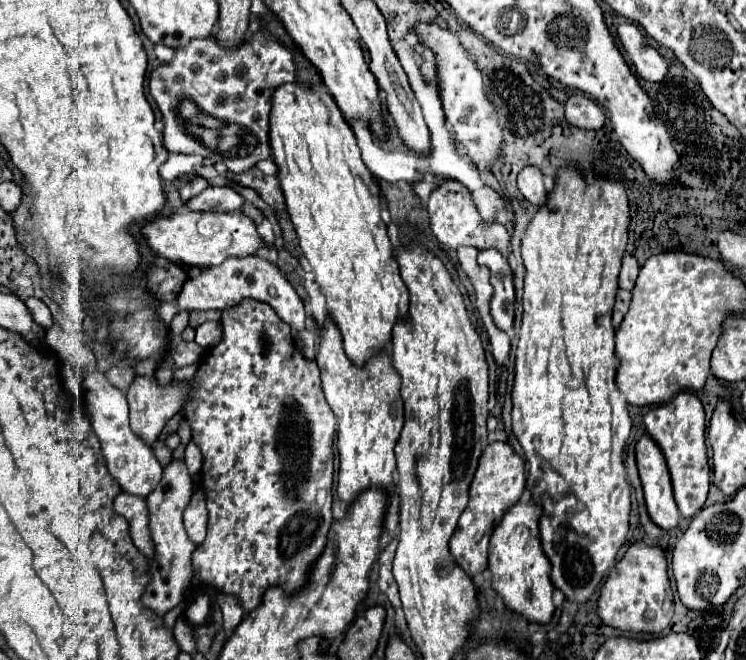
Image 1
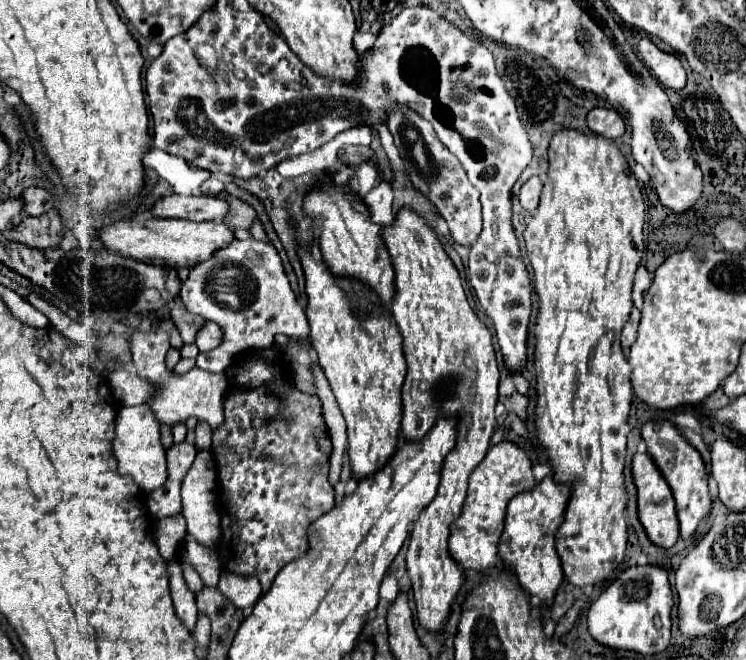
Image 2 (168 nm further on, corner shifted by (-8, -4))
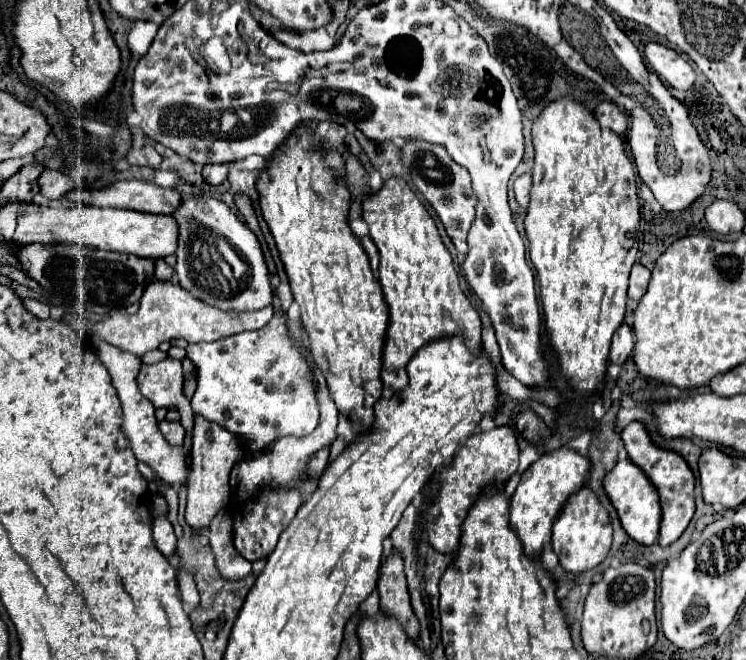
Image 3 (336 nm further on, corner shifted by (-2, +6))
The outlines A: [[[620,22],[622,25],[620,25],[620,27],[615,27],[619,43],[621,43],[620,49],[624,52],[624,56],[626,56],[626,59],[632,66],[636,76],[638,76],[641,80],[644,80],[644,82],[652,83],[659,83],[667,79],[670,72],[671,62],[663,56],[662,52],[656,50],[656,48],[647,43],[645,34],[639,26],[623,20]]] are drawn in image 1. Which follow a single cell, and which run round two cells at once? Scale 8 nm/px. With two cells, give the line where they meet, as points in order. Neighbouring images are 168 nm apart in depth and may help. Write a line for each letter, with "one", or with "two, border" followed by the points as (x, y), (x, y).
A: one

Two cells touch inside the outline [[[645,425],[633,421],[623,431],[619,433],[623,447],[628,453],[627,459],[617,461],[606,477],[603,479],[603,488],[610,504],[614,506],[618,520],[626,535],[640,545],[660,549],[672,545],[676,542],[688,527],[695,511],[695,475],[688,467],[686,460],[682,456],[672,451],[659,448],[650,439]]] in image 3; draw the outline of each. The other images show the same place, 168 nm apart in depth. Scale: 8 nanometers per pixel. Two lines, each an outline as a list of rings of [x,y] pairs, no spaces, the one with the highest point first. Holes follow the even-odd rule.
[[[633,421],[619,433],[623,447],[628,453],[628,460],[642,470],[643,476],[650,480],[659,497],[659,508],[661,508],[660,529],[656,547],[663,549],[676,542],[688,527],[695,511],[695,475],[688,467],[682,456],[672,451],[659,448],[650,439],[645,425]]]
[[[628,459],[617,461],[606,477],[603,479],[603,488],[610,504],[614,506],[618,520],[626,535],[640,545],[652,548],[656,547],[660,529],[661,508],[659,497],[655,494],[650,480],[643,476],[642,470],[631,464]]]

